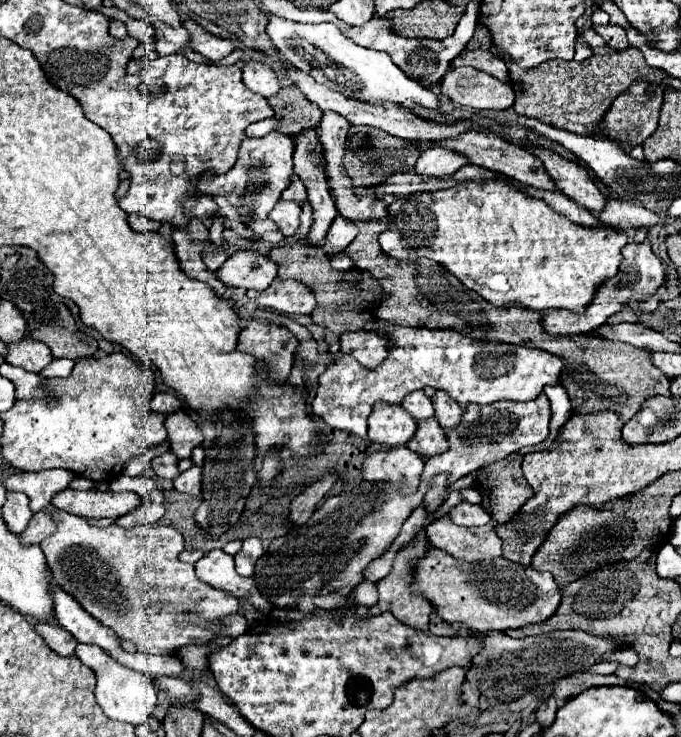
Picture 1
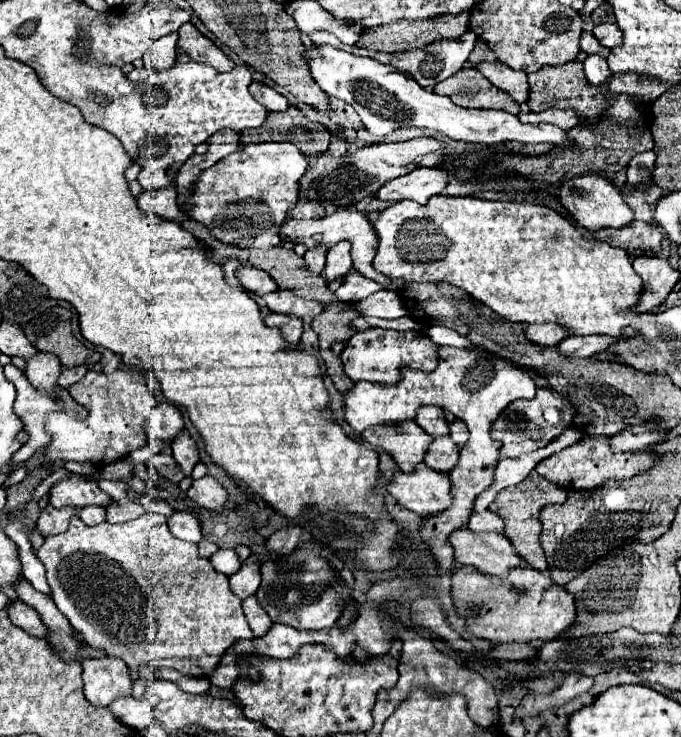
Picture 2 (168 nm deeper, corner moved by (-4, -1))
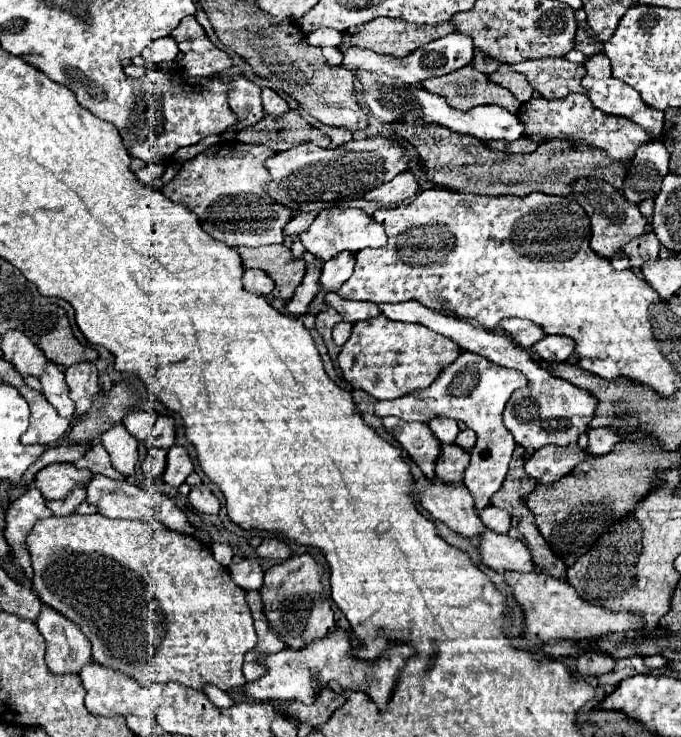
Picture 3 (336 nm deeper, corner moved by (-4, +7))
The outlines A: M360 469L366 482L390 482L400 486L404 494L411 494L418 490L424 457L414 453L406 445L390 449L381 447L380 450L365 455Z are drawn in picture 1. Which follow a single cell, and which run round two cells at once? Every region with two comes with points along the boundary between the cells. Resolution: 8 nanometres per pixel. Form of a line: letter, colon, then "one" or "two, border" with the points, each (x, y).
A: one

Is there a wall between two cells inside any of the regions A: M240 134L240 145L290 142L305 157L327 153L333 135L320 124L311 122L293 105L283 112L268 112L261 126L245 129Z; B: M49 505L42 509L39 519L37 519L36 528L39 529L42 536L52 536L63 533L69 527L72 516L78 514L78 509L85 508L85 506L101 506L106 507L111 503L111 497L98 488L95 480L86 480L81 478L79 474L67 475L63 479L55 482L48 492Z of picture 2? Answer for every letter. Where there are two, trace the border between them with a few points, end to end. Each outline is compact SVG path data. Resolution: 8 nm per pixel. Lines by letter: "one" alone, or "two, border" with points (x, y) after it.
A: one
B: two, border (49, 505), (57, 508), (64, 506), (78, 508)

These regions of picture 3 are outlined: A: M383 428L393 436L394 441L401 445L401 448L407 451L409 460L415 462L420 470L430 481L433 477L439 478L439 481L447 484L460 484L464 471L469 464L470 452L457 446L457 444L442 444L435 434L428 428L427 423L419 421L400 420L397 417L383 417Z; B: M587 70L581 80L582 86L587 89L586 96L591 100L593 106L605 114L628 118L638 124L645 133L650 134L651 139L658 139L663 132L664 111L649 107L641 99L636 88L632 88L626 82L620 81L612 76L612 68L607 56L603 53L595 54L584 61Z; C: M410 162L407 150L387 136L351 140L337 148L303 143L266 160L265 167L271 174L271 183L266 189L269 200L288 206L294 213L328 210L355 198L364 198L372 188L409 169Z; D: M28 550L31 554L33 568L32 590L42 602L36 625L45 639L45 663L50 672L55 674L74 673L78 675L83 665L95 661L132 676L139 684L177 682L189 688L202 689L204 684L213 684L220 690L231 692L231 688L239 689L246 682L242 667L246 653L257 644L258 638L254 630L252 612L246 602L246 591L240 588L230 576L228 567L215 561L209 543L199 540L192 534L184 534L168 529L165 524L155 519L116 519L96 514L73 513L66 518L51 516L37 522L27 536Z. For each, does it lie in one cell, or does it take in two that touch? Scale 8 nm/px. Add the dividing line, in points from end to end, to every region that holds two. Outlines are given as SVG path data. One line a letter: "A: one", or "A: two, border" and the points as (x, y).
A: two, border (441, 443), (438, 456), (434, 461), (435, 476)
B: one
C: one
D: two, border (42, 604), (46, 603), (54, 607), (80, 629), (91, 644), (92, 660)

